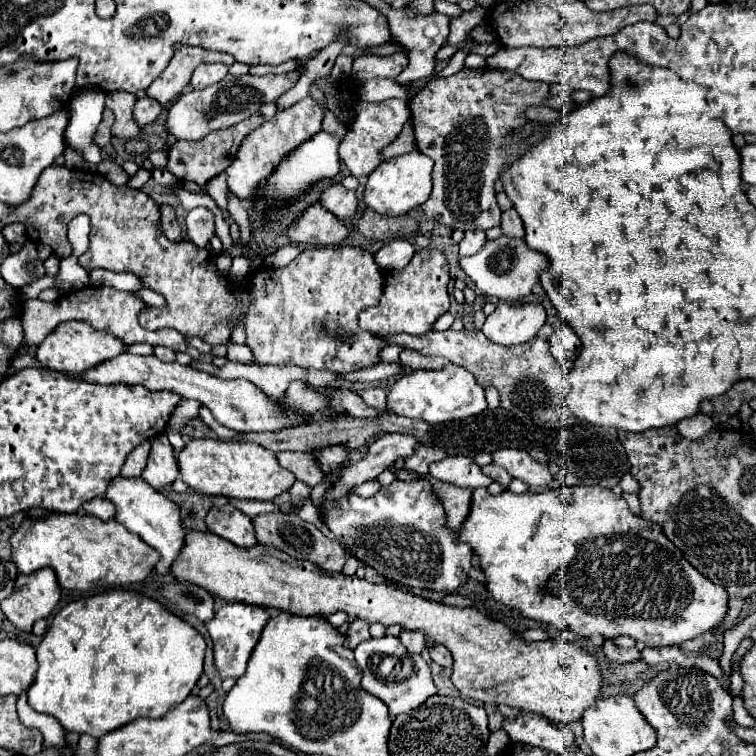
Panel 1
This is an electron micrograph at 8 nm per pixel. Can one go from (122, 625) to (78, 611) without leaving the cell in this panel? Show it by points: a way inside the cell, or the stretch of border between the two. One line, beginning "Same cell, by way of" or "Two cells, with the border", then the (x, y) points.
Same cell, by way of (119, 617)

